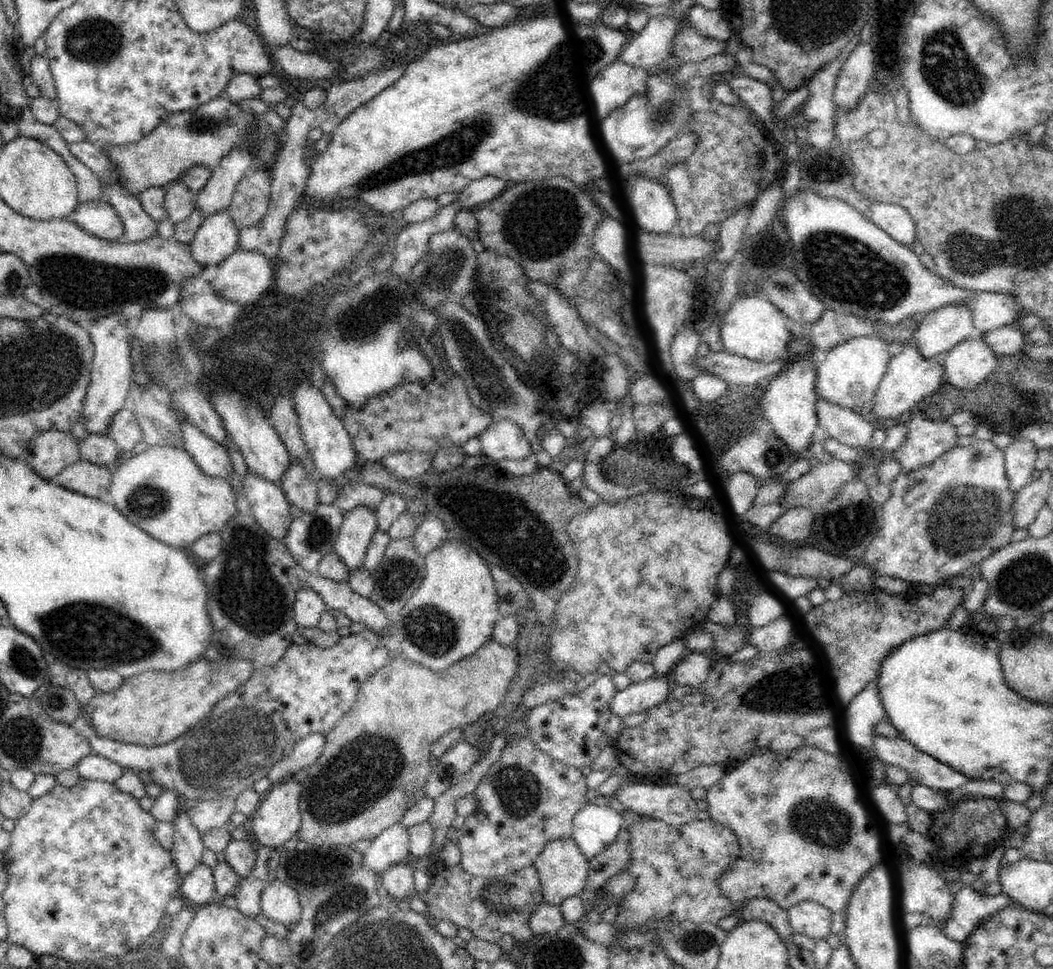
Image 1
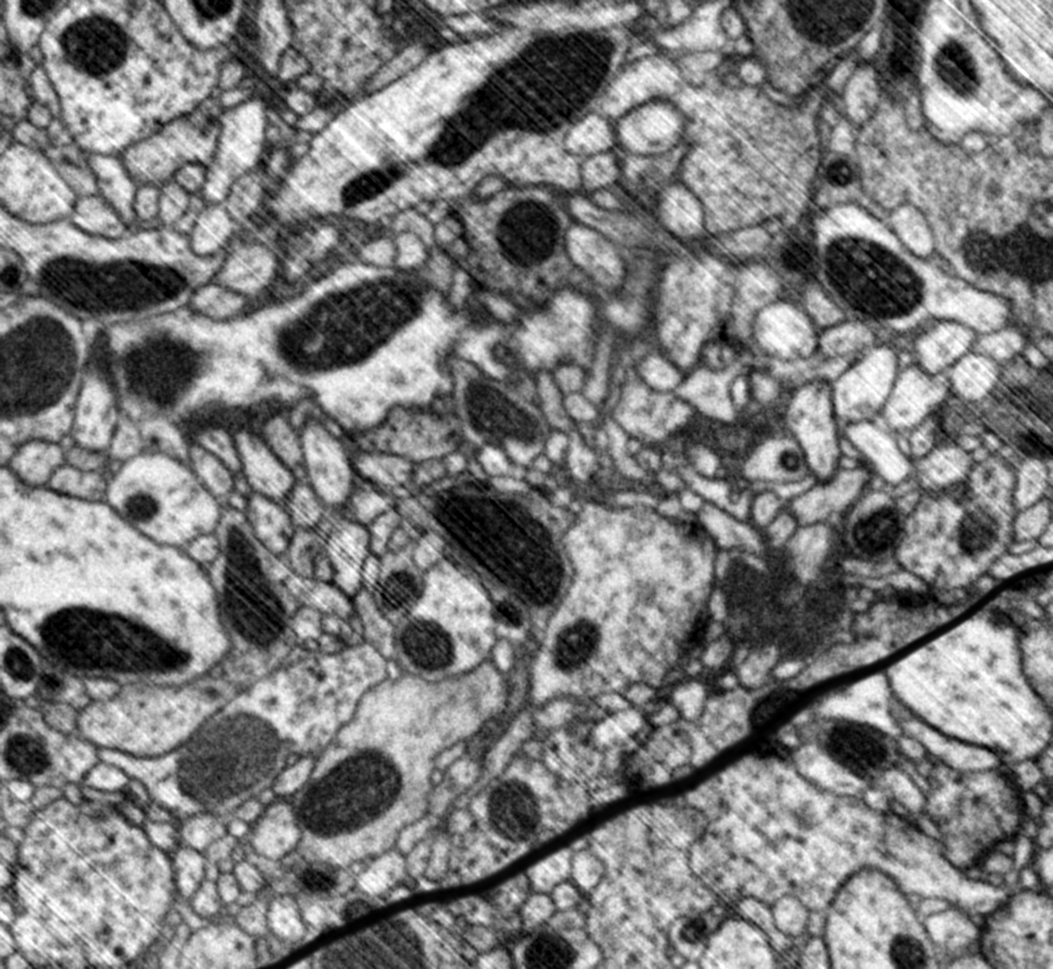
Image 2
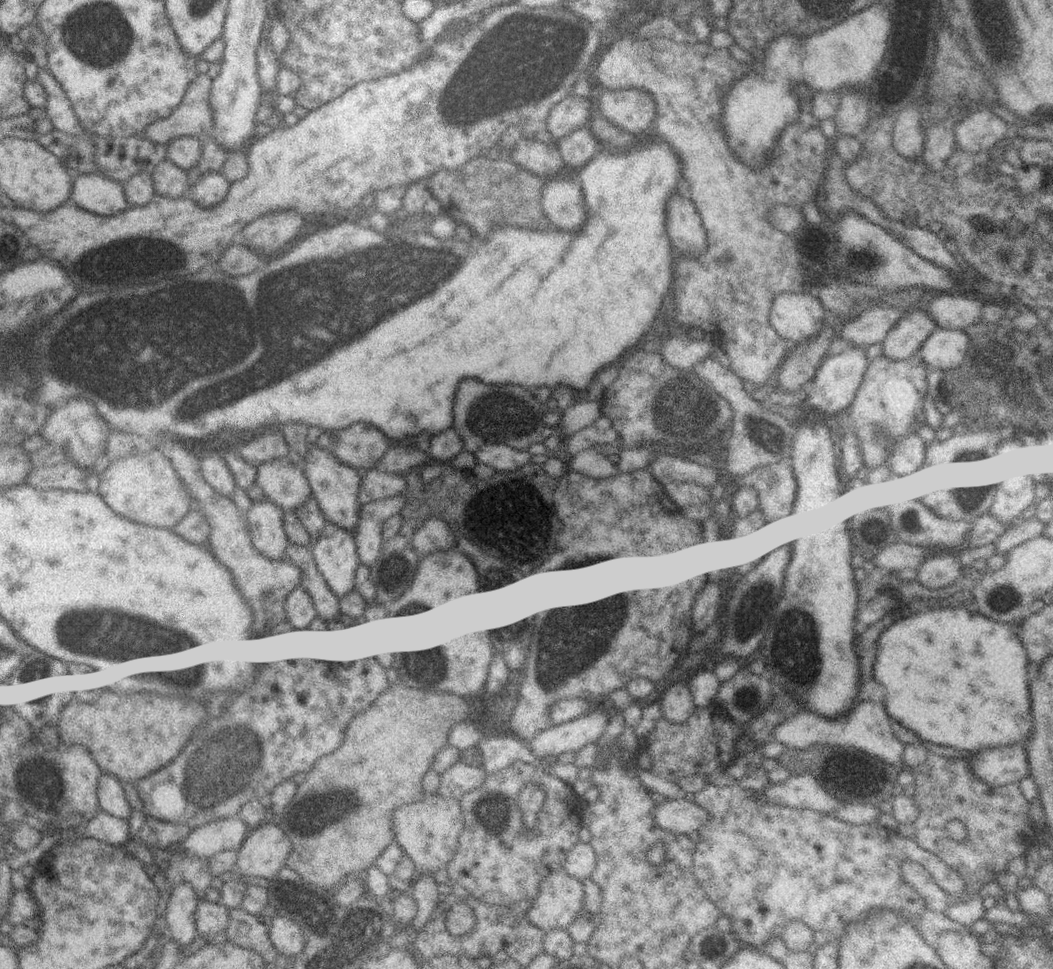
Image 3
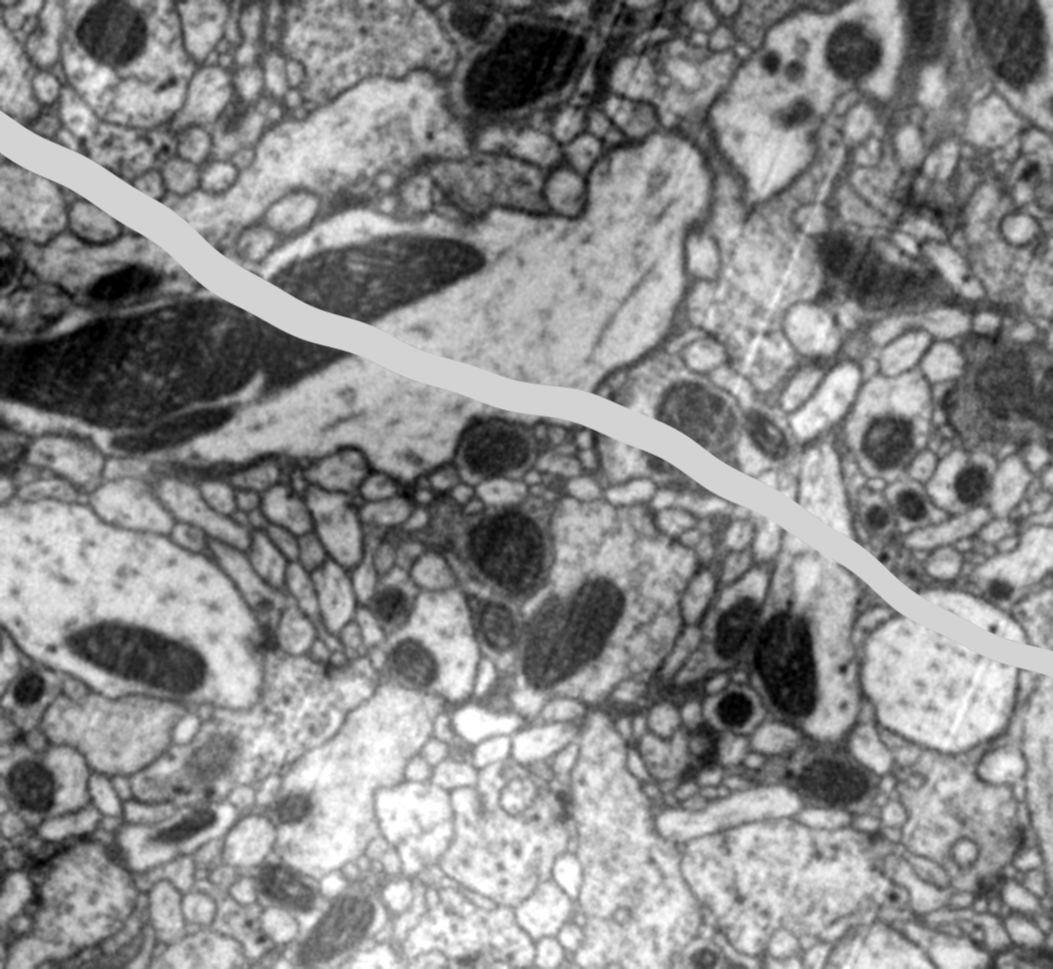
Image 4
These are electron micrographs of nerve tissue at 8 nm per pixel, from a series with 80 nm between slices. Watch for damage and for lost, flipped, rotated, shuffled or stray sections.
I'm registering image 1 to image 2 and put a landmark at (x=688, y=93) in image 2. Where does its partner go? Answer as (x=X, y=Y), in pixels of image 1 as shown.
(x=665, y=98)

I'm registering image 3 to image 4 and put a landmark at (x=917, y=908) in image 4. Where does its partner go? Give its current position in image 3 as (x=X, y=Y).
(x=926, y=906)

